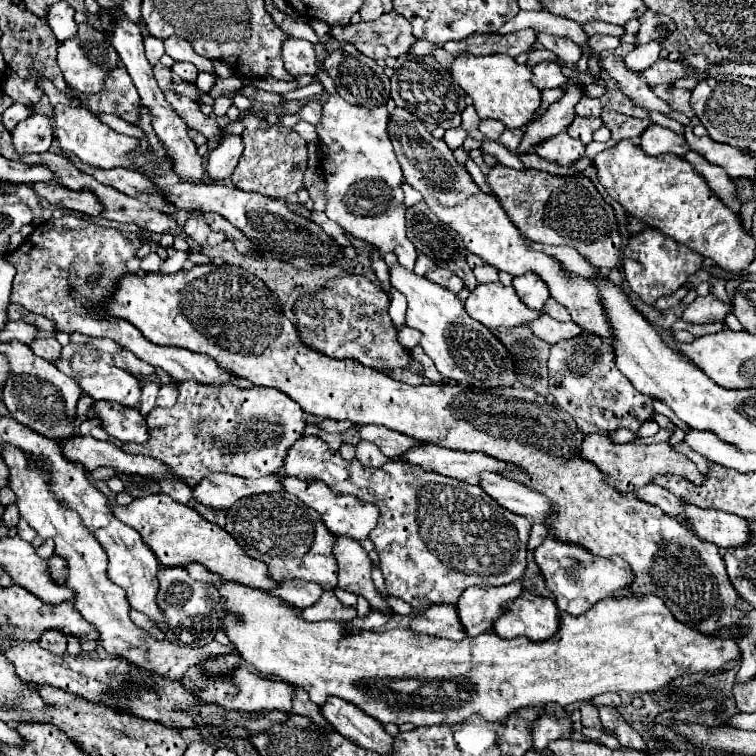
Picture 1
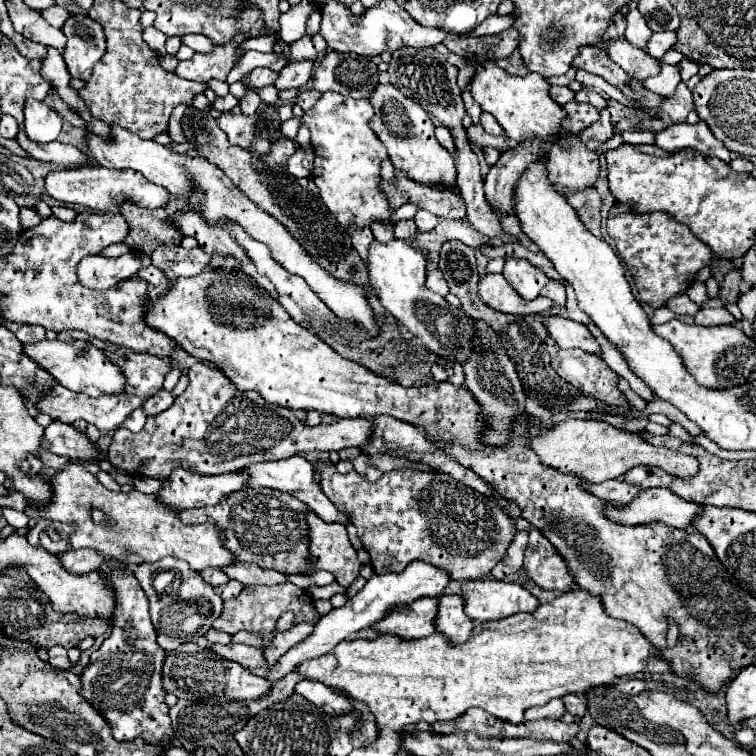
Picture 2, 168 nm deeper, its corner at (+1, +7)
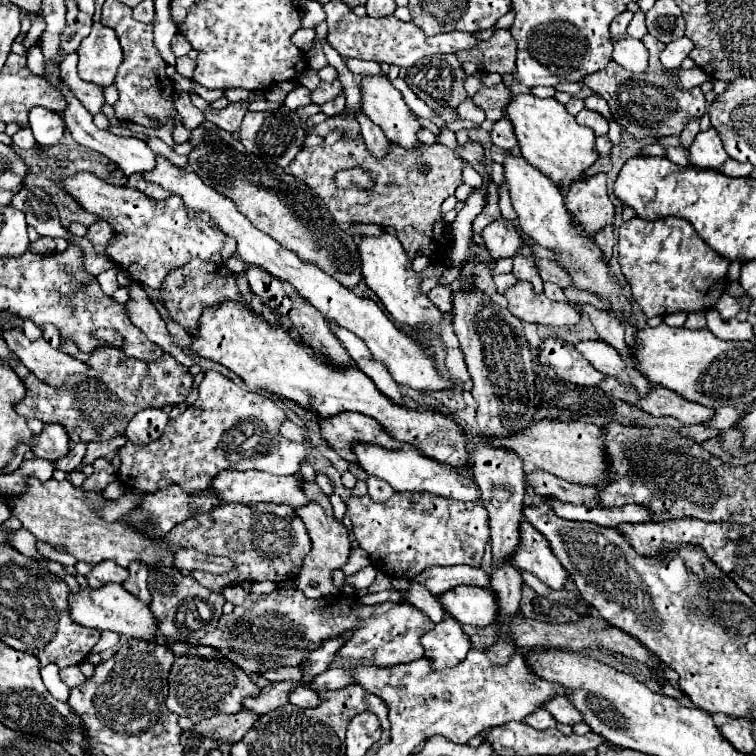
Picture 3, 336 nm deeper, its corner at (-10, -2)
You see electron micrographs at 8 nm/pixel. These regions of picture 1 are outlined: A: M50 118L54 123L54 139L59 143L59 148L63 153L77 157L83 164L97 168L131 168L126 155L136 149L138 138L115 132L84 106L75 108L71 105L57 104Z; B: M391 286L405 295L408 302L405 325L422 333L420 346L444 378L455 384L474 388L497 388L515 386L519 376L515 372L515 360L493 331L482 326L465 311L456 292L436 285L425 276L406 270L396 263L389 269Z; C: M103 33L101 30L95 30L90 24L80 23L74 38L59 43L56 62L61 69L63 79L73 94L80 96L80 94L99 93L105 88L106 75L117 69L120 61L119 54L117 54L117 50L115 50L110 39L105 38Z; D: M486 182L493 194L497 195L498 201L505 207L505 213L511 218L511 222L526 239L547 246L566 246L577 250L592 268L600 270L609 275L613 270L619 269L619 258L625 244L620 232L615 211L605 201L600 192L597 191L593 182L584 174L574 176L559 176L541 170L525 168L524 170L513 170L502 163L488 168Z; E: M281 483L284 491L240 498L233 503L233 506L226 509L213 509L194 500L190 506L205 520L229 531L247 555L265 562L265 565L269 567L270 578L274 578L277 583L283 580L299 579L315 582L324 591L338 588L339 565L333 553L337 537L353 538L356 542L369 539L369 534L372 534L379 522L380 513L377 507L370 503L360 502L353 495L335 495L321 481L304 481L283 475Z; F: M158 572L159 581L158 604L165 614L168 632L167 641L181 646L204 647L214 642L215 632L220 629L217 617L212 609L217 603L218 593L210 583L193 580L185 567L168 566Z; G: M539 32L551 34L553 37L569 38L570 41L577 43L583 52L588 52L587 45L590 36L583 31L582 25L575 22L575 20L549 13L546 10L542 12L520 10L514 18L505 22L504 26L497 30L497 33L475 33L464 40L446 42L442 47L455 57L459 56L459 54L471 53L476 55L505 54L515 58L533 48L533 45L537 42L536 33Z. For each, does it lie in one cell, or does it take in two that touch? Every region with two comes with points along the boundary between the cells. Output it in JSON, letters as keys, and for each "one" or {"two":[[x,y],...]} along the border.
{"A":"one","B":"one","C":"one","D":"one","E":{"two":[[284,491],[293,493],[312,507],[320,516],[324,525],[336,537]]},"F":"one","G":{"two":[[536,32],[531,28],[524,27],[509,33],[497,33]]}}

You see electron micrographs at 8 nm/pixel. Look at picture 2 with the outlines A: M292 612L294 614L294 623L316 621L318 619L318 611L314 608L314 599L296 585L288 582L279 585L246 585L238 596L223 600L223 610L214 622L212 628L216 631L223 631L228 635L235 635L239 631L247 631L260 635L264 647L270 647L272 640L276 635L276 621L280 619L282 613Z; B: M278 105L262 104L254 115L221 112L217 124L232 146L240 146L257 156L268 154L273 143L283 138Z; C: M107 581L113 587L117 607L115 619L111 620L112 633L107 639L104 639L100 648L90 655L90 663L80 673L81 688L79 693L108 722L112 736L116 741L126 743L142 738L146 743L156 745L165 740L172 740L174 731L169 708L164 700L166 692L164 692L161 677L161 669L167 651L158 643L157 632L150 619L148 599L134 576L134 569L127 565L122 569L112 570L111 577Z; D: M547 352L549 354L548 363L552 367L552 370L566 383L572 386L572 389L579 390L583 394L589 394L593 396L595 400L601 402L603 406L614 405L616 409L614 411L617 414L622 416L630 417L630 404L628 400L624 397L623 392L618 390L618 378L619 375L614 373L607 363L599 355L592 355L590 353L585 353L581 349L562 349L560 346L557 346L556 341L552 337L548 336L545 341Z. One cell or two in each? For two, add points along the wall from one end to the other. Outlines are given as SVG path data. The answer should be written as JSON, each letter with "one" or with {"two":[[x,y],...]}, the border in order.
{"A":"one","B":"one","C":"one","D":"one"}

